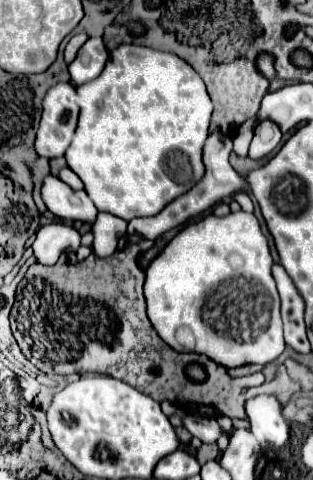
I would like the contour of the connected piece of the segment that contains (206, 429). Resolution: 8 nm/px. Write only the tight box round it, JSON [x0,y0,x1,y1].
[183,416,221,442]

